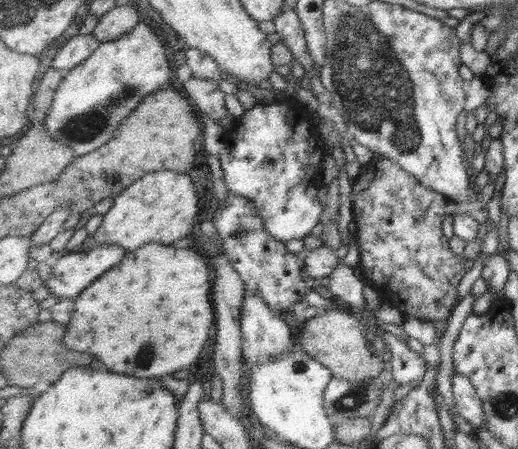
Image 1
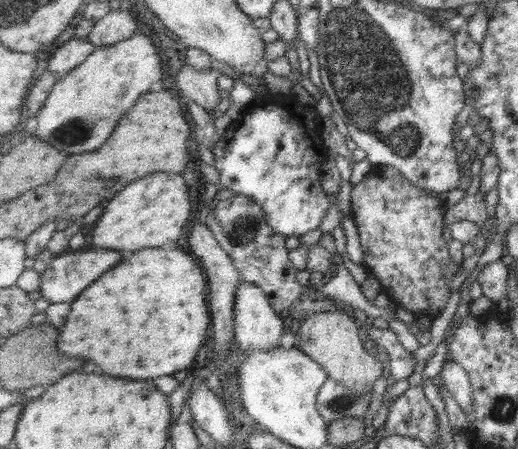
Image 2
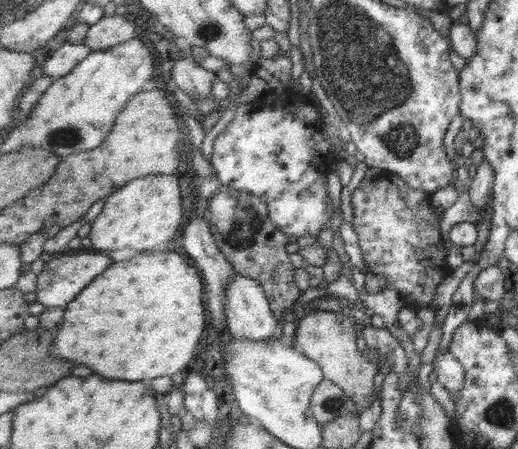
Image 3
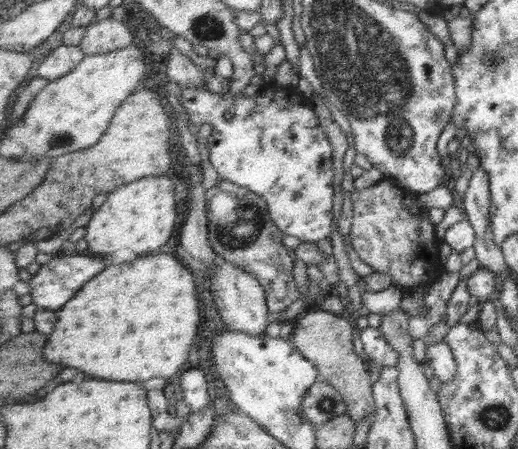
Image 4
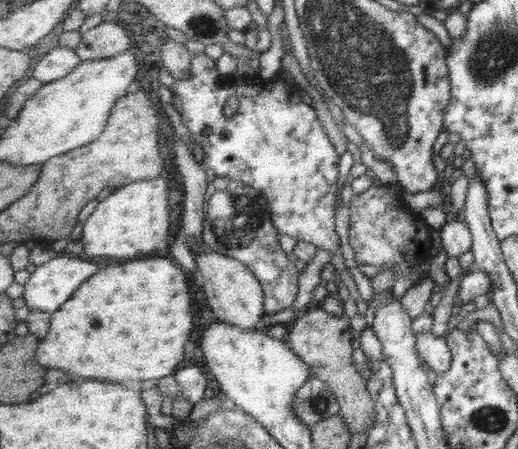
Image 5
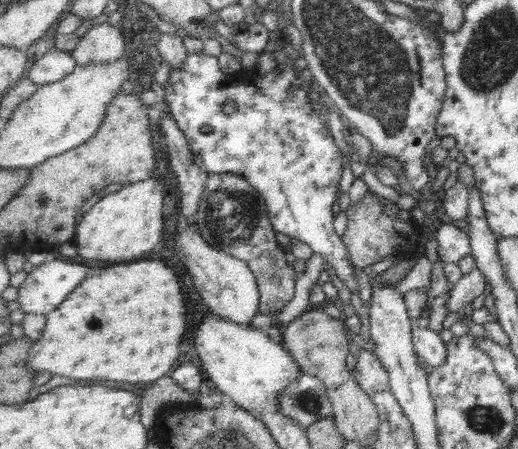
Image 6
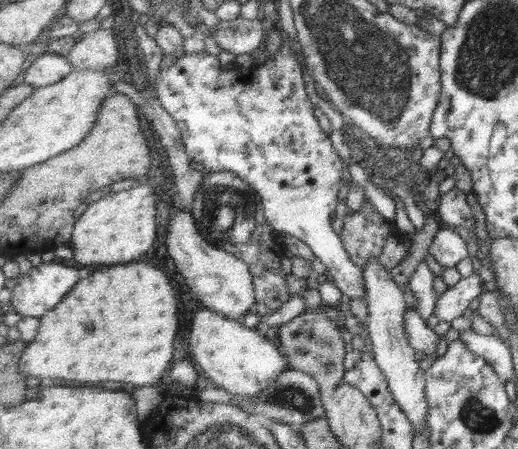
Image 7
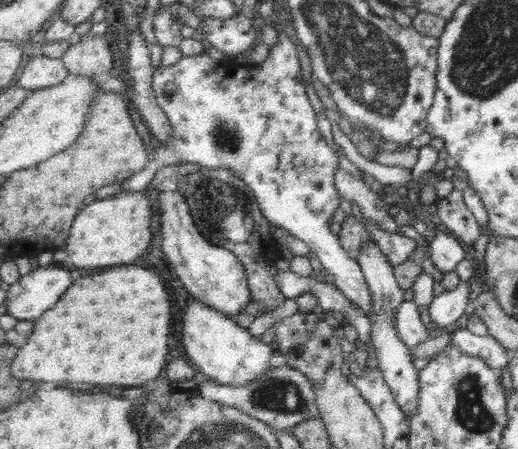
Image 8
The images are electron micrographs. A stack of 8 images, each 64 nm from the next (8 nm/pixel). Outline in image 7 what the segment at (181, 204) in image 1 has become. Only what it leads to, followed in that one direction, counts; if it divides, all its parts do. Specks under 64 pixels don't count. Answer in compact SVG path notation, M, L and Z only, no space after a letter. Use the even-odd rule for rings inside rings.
M149 182L139 183L129 190L107 193L99 201L90 203L74 225L69 245L76 262L89 264L122 265L139 260L147 254L159 238L157 214L165 198L159 188Z

